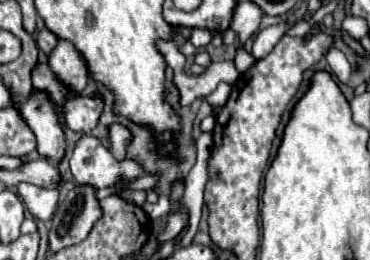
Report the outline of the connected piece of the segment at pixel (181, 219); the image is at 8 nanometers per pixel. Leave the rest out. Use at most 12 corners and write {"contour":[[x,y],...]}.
{"contour":[[167,214],[167,228],[155,236],[161,244],[187,226],[185,214]]}

